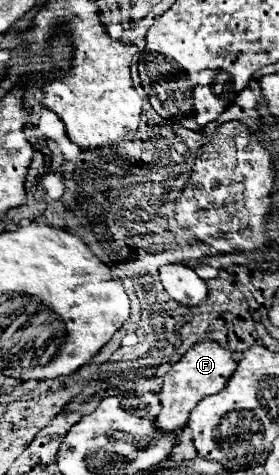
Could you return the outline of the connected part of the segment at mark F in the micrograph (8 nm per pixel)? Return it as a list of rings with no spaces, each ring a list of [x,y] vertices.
[[[205,340],[195,344],[177,364],[171,366],[171,370],[165,374],[163,380],[163,388],[159,394],[159,402],[161,402],[161,412],[155,418],[155,426],[159,432],[181,432],[187,424],[187,418],[191,414],[191,410],[205,398],[211,394],[217,394],[225,388],[227,380],[231,378],[231,374],[235,372],[237,362],[233,358],[233,354],[223,348],[217,342]]]

